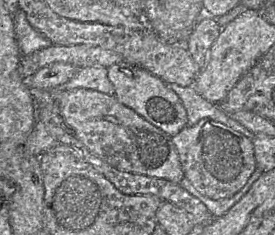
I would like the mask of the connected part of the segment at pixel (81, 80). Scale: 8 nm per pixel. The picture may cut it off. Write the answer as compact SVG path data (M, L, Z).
M90 67L77 70L77 73L68 82L54 90L53 96L56 99L56 93L58 92L81 88L114 96L115 90L107 74L108 71L105 67Z

